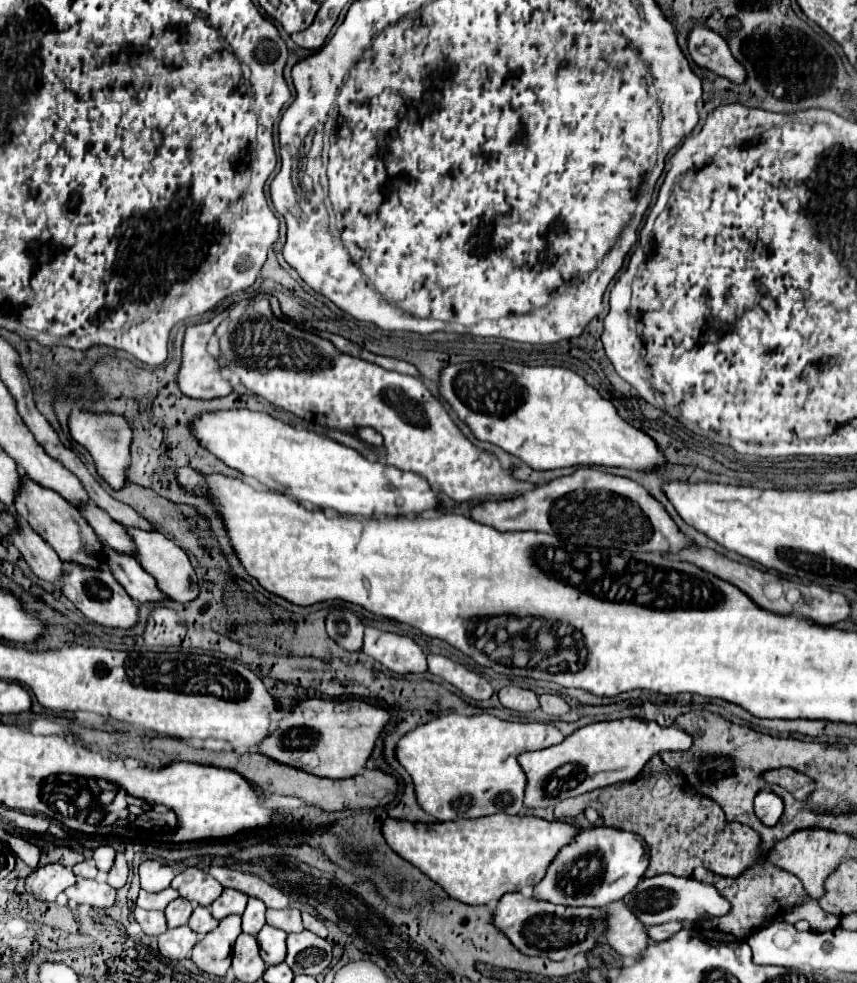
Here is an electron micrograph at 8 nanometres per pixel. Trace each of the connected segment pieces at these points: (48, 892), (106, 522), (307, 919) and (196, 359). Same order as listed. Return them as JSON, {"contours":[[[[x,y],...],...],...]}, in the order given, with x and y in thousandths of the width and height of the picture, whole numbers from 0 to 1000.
{"contours":[[[[56,879],[42,883],[30,893],[30,907],[40,909],[44,916],[65,916],[65,911],[89,897],[82,883],[72,879]]],[[[98,513],[93,519],[96,519],[100,531],[112,539],[112,543],[114,543],[114,547],[119,551],[124,551],[133,560],[140,560],[140,562],[147,562],[147,564],[156,564],[154,549],[149,549],[149,543],[145,539],[145,535],[138,533],[135,529],[131,529],[126,525],[126,521],[121,521],[119,517],[114,517],[110,513],[103,513],[103,515]]],[[[352,928],[352,936],[355,936],[355,944],[357,946],[364,946],[364,948],[373,950],[376,954],[383,952],[383,946],[380,946],[380,942],[378,942],[378,938],[373,934],[369,934],[369,932],[359,930],[359,928]]],[[[252,321],[240,330],[229,330],[217,336],[217,344],[215,344],[215,352],[212,352],[212,374],[208,378],[208,393],[222,405],[250,407],[250,405],[261,405],[271,399],[271,391],[259,383],[257,368],[243,360],[243,346],[250,342],[250,338],[259,326],[261,326],[261,321]]]]}

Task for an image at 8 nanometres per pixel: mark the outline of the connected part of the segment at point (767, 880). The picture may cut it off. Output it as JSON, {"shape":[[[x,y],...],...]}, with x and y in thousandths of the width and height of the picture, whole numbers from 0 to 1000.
{"shape":[[[887,877],[877,885],[873,885],[868,891],[861,891],[861,893],[833,889],[833,887],[826,887],[824,883],[817,883],[817,897],[826,897],[835,901],[854,918],[852,930],[835,936],[838,938],[835,946],[856,950],[859,956],[870,956],[873,950],[891,942],[894,932],[908,932],[912,926],[922,926],[924,922],[931,922],[945,914],[926,889],[903,881],[901,877]]]}

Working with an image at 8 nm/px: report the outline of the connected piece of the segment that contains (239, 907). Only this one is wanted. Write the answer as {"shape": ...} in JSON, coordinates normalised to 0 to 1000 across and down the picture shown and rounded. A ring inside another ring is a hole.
{"shape":[[[264,903],[259,907],[259,911],[252,918],[247,918],[245,928],[247,928],[250,934],[259,936],[259,934],[264,934],[268,930],[285,930],[287,920],[289,920],[289,911],[287,909],[282,909],[278,905],[271,905],[271,903]]]}

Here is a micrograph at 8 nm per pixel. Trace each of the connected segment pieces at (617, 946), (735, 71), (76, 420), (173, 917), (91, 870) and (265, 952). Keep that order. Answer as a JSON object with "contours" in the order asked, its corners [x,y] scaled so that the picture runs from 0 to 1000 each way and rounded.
{"contours":[[[[728,918],[709,920],[705,926],[709,926],[709,960],[730,981],[742,979],[761,958],[751,940],[742,936]]],[[[807,24],[803,33],[803,51],[814,67],[821,67],[854,83],[868,83],[868,69],[854,59],[849,45],[840,35],[821,24]]],[[[86,417],[82,421],[82,442],[84,446],[96,452],[110,466],[114,482],[133,496],[140,498],[147,488],[147,474],[152,470],[149,466],[149,454],[154,450],[154,439],[142,423],[135,421],[107,421],[107,419],[96,419]]],[[[205,914],[196,920],[196,924],[191,926],[194,936],[196,936],[196,944],[205,944],[210,940],[217,940],[222,936],[226,922],[217,916],[217,914]]],[[[98,875],[86,881],[86,889],[89,889],[89,893],[112,893],[114,885],[105,875]]],[[[308,942],[301,948],[301,960],[303,960],[303,973],[310,979],[310,983],[320,983],[331,979],[334,970],[334,948],[320,944],[320,942]]]]}

